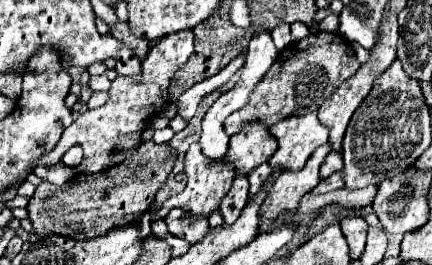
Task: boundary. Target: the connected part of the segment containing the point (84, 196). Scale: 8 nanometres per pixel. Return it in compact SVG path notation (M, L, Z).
M147 141L136 150L134 156L140 160L140 164L144 164L140 172L132 172L132 168L118 164L98 174L78 174L62 186L54 186L44 180L28 204L28 216L34 226L34 234L40 238L58 234L72 240L92 240L96 236L106 236L112 228L136 224L154 202L158 190L164 188L177 155L165 144Z

